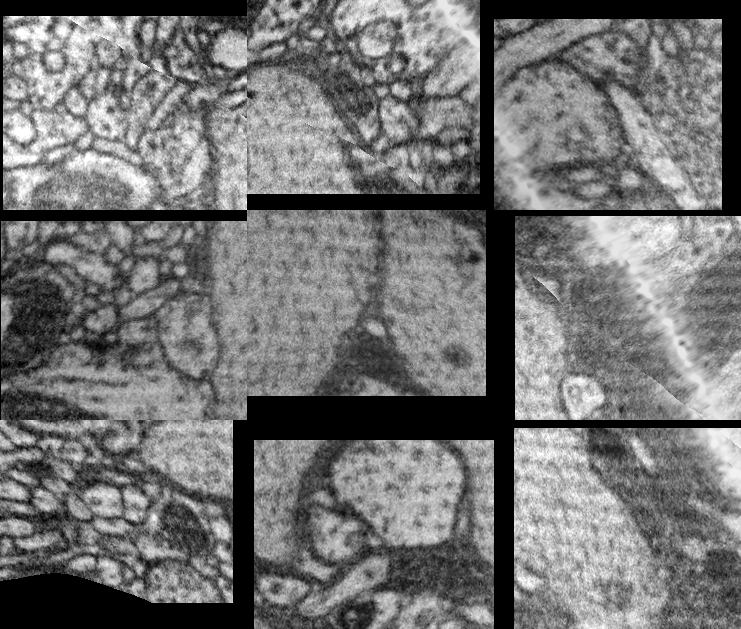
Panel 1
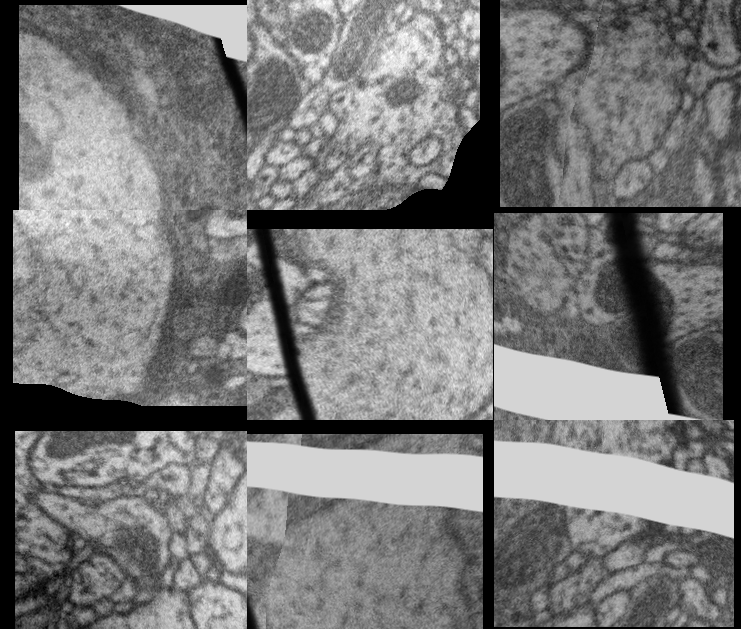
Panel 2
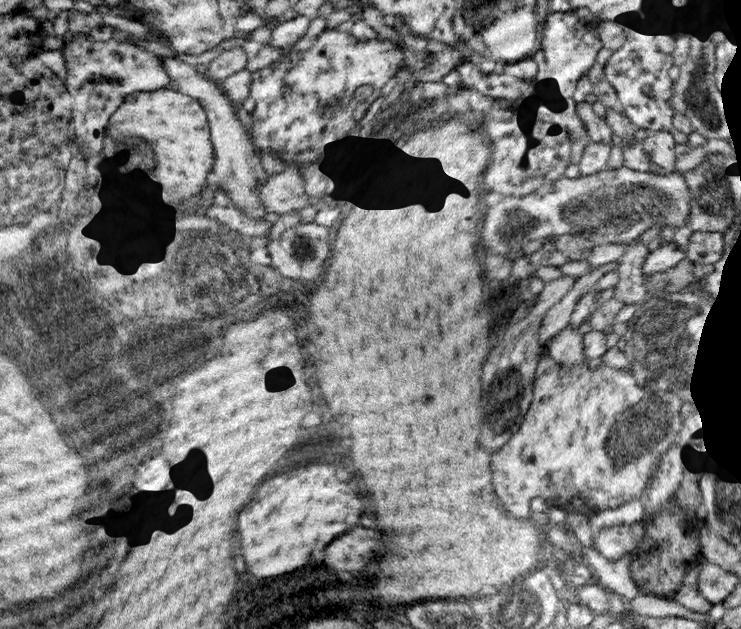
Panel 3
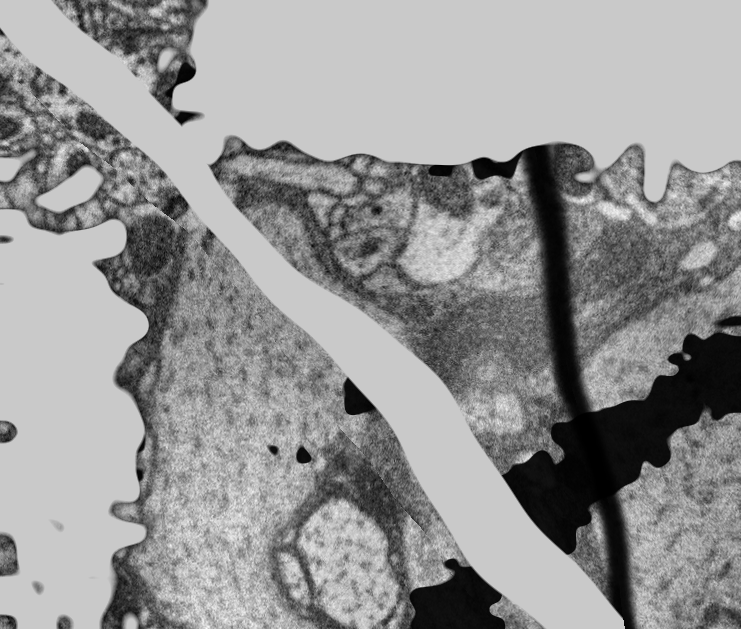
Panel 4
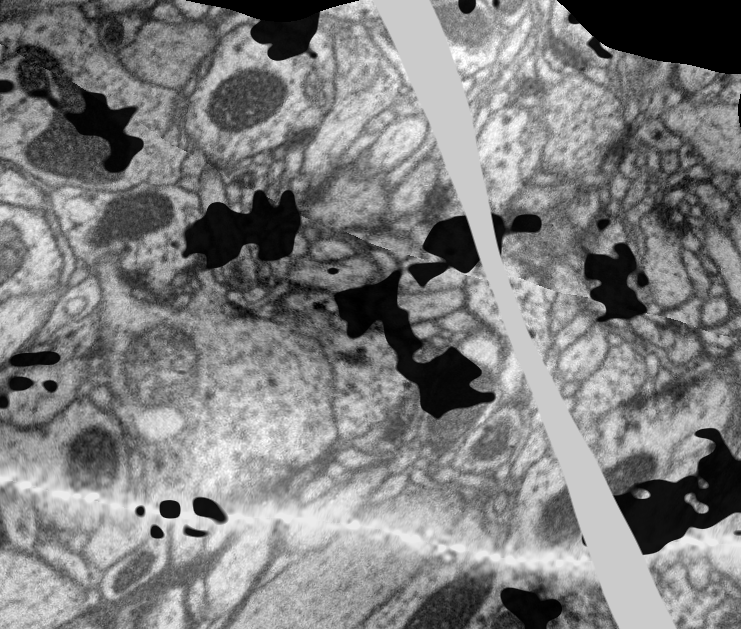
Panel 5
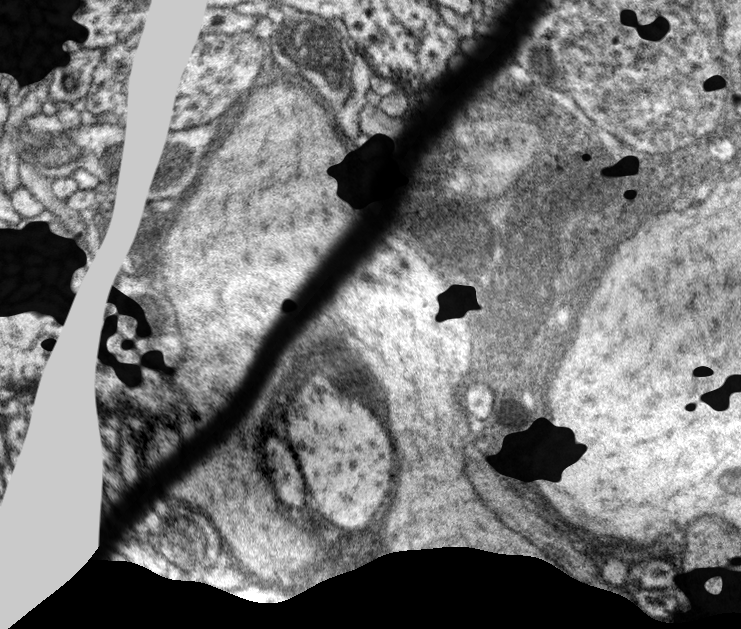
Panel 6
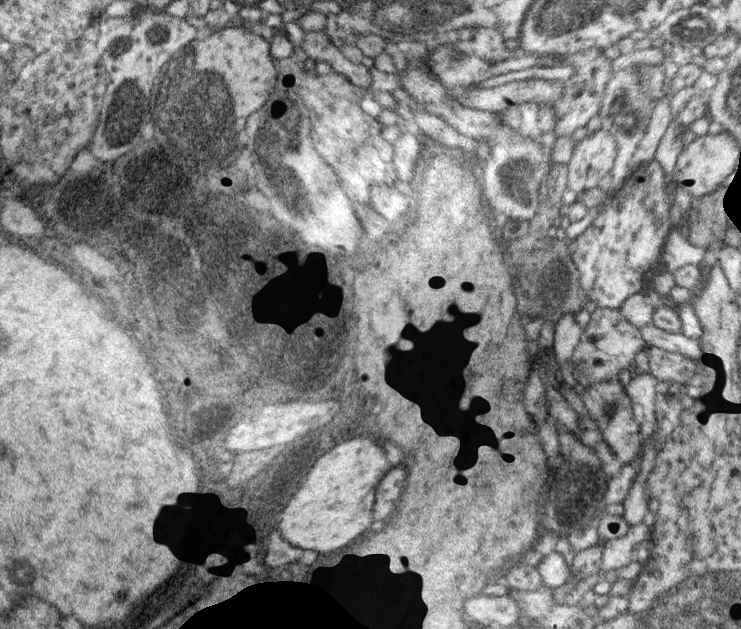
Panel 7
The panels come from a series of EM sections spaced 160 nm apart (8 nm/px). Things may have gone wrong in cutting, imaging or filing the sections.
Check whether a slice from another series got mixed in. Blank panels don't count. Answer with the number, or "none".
5

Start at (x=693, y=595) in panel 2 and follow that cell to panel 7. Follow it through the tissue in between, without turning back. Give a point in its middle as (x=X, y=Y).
(x=655, y=336)

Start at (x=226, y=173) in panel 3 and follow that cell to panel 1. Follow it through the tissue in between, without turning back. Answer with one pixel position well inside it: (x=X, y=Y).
(x=541, y=43)

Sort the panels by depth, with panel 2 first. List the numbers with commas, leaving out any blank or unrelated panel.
2, 7, 4, 6, 3, 1

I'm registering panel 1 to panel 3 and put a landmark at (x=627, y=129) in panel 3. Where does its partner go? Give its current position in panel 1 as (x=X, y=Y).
(x=77, y=105)

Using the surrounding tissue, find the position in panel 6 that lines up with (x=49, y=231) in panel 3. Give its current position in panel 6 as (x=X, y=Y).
(x=591, y=140)

